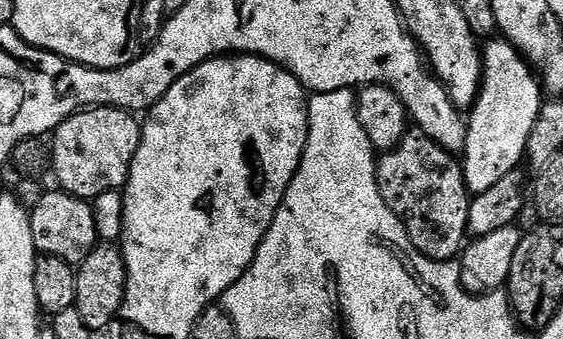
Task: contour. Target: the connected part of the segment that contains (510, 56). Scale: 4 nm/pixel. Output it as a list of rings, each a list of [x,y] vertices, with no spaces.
[[[502,41],[482,47],[483,85],[469,110],[467,149],[462,164],[465,184],[472,195],[486,192],[497,180],[520,169],[527,153],[529,132],[533,132],[545,101],[544,87],[528,59],[510,41]]]

